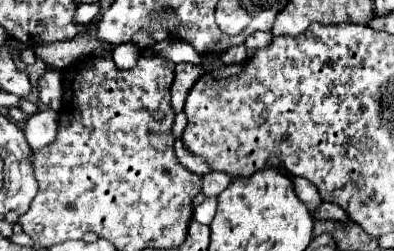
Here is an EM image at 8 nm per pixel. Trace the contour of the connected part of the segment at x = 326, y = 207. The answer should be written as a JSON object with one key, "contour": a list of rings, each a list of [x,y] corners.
{"contour":[[[322,203],[322,207],[318,209],[318,213],[314,215],[314,219],[324,219],[324,221],[348,221],[348,215],[342,207],[334,205],[334,203]]]}

